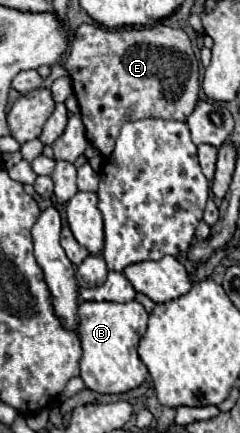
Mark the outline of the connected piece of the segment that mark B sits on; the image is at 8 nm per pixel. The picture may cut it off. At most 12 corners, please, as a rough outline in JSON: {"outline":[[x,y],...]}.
{"outline":[[81,302],[81,380],[99,394],[143,384],[139,302]]}

